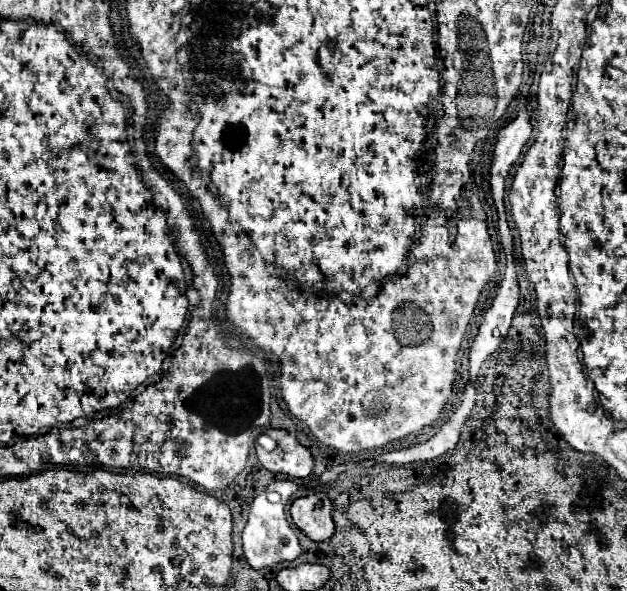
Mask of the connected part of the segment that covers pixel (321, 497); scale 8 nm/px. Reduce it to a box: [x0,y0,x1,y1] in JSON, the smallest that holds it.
[291,492,333,542]

